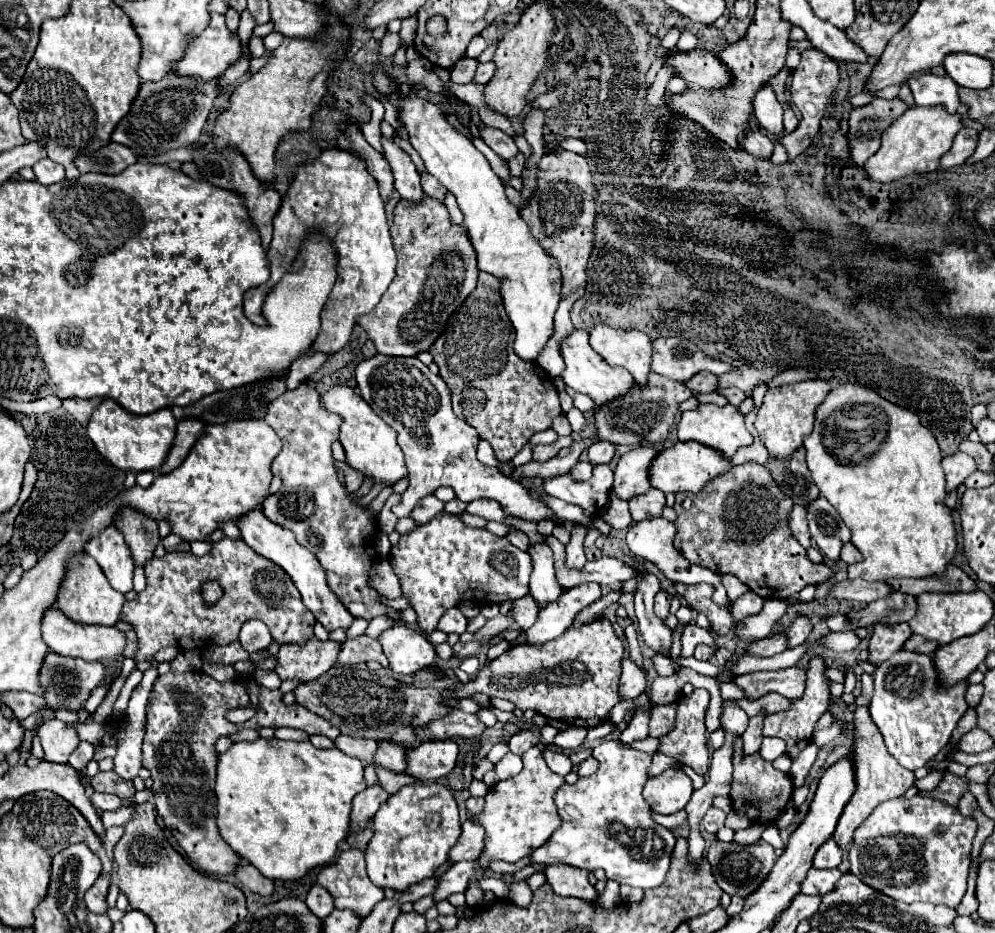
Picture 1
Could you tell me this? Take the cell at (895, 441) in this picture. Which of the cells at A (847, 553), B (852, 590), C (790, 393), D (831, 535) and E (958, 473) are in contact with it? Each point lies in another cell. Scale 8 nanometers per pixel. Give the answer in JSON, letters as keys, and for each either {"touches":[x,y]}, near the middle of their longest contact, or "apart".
{"A":{"touches":[859,551]},"B":{"touches":[866,579]},"C":{"touches":[814,416]},"D":{"touches":[838,514]},"E":{"touches":[945,475]}}

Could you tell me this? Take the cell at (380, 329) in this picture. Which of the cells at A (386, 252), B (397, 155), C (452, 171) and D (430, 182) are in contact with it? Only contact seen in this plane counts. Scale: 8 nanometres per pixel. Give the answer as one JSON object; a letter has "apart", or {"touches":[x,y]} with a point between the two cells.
{"A":{"touches":[388,283]},"B":{"touches":[412,201]},"C":{"touches":[472,246]},"D":{"touches":[433,196]}}

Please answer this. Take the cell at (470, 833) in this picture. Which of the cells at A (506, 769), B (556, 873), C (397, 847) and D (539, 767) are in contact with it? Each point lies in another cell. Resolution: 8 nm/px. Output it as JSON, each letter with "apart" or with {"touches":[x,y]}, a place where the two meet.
{"A":"apart","B":"apart","C":{"touches":[455,842]},"D":{"touches":[483,835]}}

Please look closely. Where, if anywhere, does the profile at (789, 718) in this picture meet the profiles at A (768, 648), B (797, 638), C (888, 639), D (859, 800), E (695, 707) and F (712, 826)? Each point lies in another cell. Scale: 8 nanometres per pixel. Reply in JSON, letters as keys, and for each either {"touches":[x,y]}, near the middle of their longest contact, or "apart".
{"A":"apart","B":"apart","C":"apart","D":"apart","E":"apart","F":"apart"}

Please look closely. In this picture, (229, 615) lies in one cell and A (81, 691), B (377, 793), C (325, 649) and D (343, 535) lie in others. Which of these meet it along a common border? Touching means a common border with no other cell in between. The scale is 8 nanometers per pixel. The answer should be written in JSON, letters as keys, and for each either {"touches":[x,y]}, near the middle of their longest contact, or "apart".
{"A":"apart","B":"apart","C":{"touches":[297,642]},"D":"apart"}

